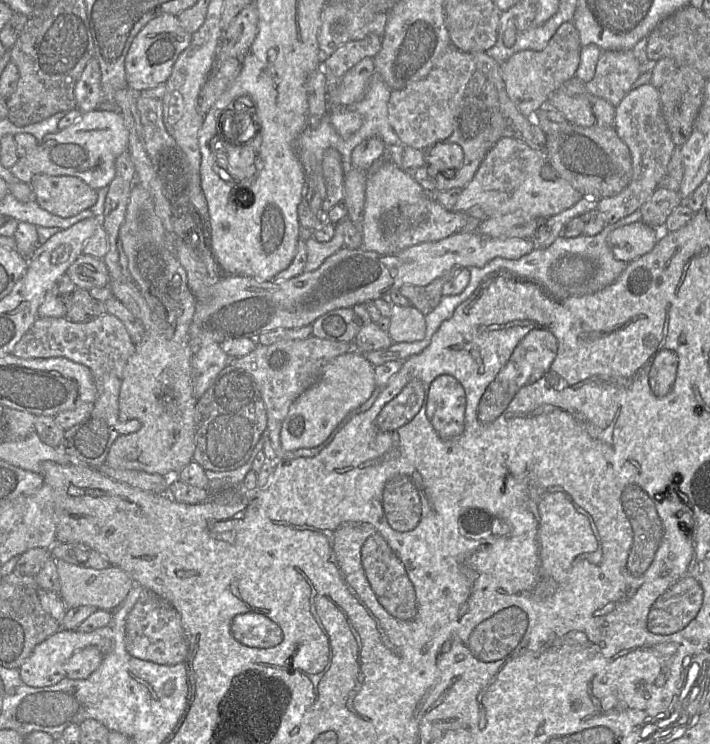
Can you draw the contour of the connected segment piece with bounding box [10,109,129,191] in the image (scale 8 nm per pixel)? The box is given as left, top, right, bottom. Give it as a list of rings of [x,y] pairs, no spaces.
[[[96,109],[82,113],[80,118],[66,129],[45,135],[25,156],[20,157],[10,169],[18,181],[30,183],[38,174],[51,176],[76,177],[86,183],[92,189],[98,191],[107,188],[115,177],[116,159],[128,151],[129,132],[124,118],[117,109]]]

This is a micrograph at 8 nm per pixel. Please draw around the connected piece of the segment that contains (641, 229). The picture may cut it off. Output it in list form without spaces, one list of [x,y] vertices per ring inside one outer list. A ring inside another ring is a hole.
[[[642,221],[634,222],[613,230],[607,242],[616,259],[629,263],[654,248],[656,229]]]

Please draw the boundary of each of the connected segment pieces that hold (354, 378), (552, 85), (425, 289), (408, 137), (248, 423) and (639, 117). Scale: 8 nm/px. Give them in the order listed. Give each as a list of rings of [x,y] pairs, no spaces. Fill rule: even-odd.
[[[349,351],[330,360],[322,369],[317,382],[304,391],[289,407],[288,413],[281,423],[279,439],[285,452],[302,448],[313,448],[337,431],[351,417],[351,413],[365,403],[376,388],[374,367],[357,351]]]
[[[573,22],[563,23],[540,51],[524,50],[500,63],[505,89],[512,103],[526,117],[546,106],[549,97],[565,82],[575,77],[580,61],[581,43]]]
[[[454,266],[452,269],[435,278],[427,285],[403,285],[400,287],[400,293],[410,302],[410,305],[418,309],[423,315],[430,313],[440,302],[442,297],[442,286],[449,281],[456,272],[464,268],[461,266]]]
[[[450,44],[424,79],[404,89],[391,90],[388,121],[399,142],[404,146],[426,150],[449,137],[453,131],[454,118],[465,97],[466,85],[476,70],[472,54]]]
[[[228,363],[210,387],[197,400],[195,407],[195,450],[192,461],[204,470],[235,470],[245,463],[267,431],[267,415],[263,400],[247,373]]]
[[[650,83],[631,89],[615,107],[614,128],[630,150],[632,178],[619,194],[598,200],[597,210],[606,224],[614,224],[640,210],[658,188],[676,147],[662,114],[659,90]]]

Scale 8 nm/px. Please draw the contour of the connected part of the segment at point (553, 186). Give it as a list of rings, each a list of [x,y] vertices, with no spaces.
[[[501,137],[487,152],[472,180],[461,190],[453,211],[466,212],[477,205],[484,210],[486,218],[508,213],[550,217],[572,207],[584,197],[560,177],[552,181],[544,180],[540,172],[545,164],[543,152],[515,138]]]

